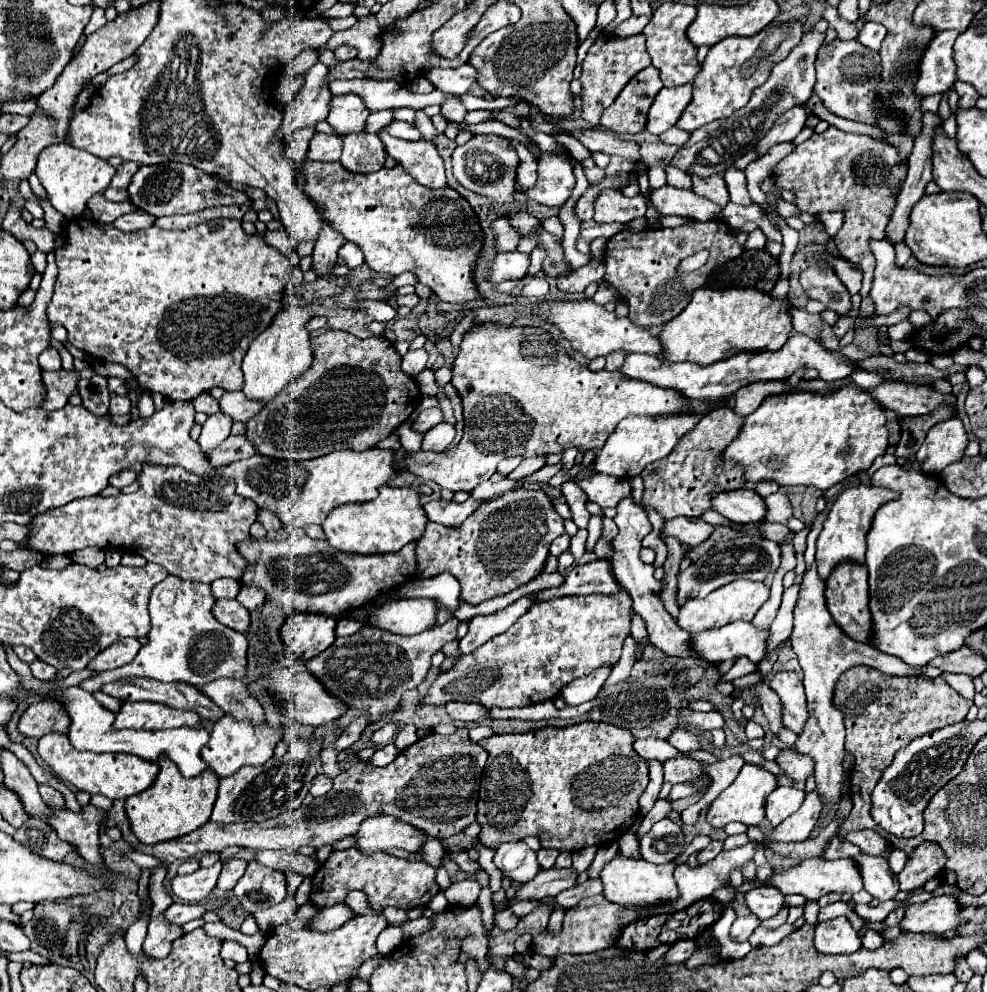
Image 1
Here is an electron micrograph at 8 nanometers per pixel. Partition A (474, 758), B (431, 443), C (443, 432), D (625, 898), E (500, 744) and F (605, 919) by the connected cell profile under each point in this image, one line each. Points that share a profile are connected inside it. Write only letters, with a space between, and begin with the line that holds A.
A
B C
D
E
F

